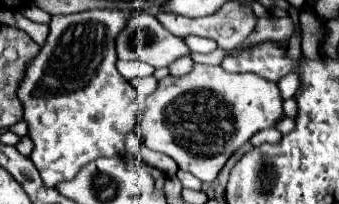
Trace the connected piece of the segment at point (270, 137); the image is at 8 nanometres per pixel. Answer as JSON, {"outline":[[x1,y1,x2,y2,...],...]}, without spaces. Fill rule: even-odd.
{"outline":[[269,128,269,130,261,130,257,132,249,142,253,146,261,146,261,144,279,144,283,138,283,134,277,128]]}

